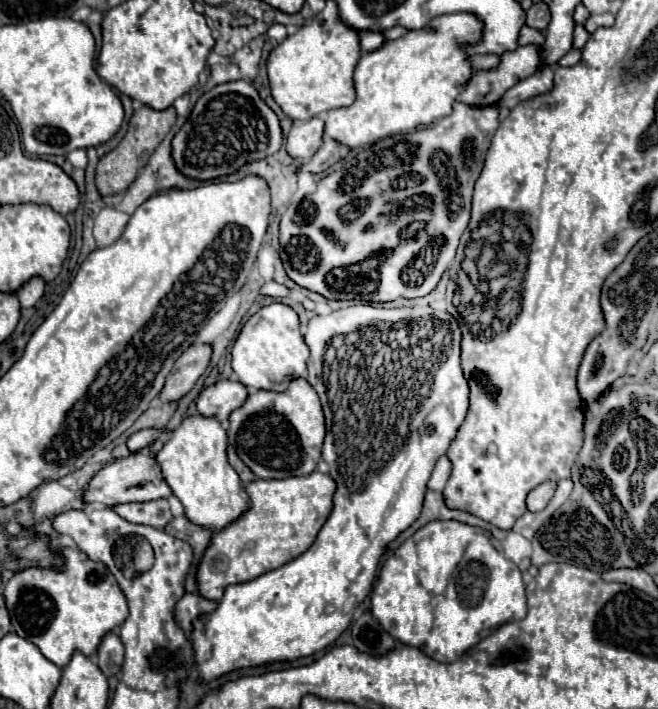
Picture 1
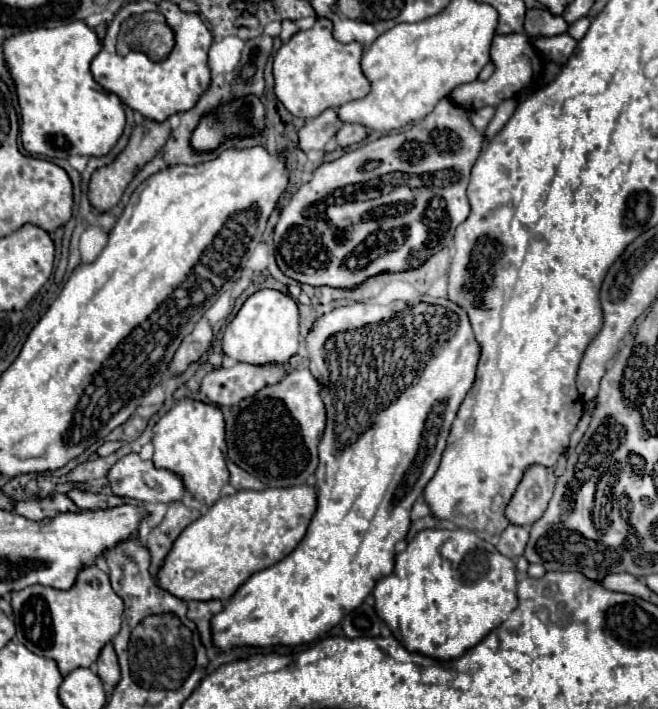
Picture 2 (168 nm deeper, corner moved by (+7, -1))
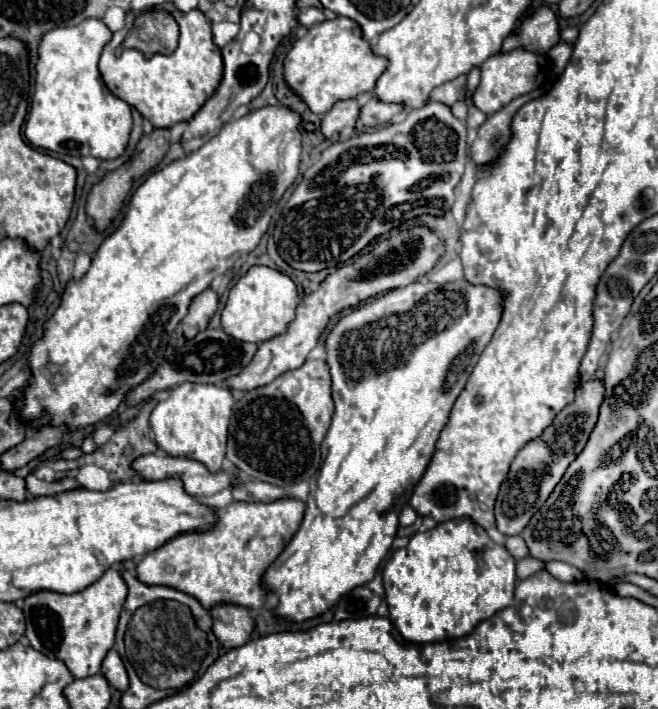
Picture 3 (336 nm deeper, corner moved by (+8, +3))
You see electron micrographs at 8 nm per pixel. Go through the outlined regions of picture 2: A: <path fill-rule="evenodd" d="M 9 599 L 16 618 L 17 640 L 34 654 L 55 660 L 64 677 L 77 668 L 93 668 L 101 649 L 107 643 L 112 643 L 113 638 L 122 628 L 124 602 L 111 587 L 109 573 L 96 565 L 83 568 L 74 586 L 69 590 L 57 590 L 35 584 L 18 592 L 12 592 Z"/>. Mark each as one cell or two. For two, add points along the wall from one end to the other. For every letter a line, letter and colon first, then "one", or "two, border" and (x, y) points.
A: one

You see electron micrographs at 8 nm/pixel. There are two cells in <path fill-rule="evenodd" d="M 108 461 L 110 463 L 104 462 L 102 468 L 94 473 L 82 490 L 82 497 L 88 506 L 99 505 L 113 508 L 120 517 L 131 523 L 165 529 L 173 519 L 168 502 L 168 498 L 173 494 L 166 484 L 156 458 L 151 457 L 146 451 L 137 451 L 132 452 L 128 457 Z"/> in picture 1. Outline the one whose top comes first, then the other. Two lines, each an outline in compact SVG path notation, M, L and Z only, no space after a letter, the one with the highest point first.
M146 451L132 452L128 457L108 461L110 463L104 462L102 468L94 473L82 490L82 497L89 507L99 505L114 508L123 503L144 503L160 498L170 498L170 495L173 495L156 458L151 457Z
M160 498L144 503L123 503L113 509L120 517L131 521L131 523L165 529L173 519L168 501L168 498Z

